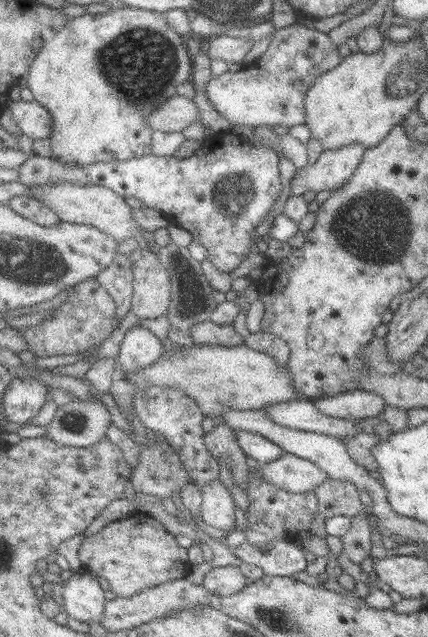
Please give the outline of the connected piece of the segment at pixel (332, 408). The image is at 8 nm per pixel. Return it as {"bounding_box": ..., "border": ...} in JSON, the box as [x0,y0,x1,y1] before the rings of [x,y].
{"bounding_box":[316,389,387,419],"border":[[[352,389],[336,397],[324,397],[316,400],[319,410],[326,415],[339,418],[363,419],[378,418],[382,416],[387,406],[384,396],[366,391],[365,389]]]}

